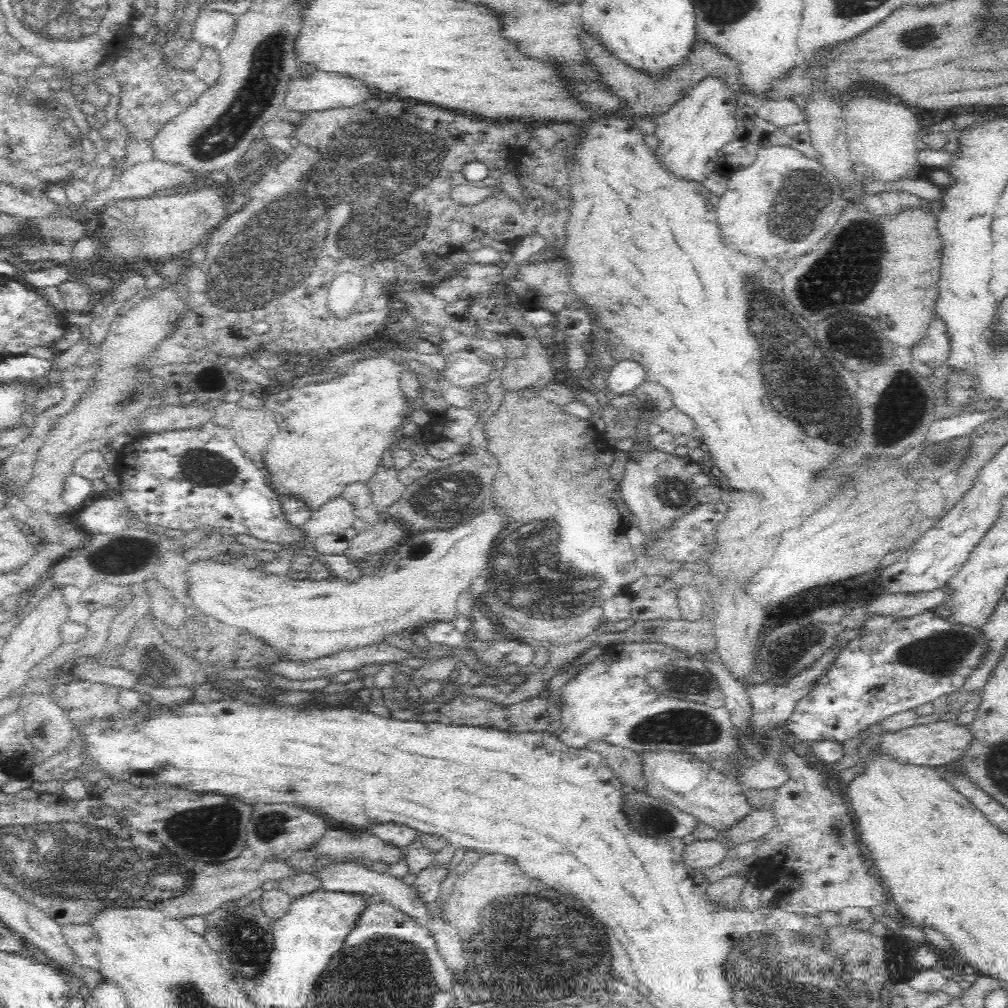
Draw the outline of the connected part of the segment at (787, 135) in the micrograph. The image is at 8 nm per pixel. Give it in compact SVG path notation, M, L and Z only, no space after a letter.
M748 106L738 108L734 117L736 117L734 136L730 142L727 142L717 152L715 166L718 172L732 174L735 171L746 168L748 165L752 164L758 148L768 145L786 145L795 149L800 149L800 152L816 160L817 154L810 144L809 130L805 122L792 126L778 127L770 123L770 121L758 118L758 114L756 114L752 108L748 108Z

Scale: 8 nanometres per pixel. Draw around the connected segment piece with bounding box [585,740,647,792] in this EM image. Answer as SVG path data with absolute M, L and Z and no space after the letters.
M592 740L585 748L598 753L604 759L612 769L613 775L624 784L625 789L647 792L638 752L609 744L604 740Z

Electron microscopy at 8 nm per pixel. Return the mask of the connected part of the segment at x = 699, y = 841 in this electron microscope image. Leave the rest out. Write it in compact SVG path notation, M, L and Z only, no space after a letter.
M702 834L692 844L685 845L681 857L685 867L696 870L716 866L728 855L730 852L724 844Z

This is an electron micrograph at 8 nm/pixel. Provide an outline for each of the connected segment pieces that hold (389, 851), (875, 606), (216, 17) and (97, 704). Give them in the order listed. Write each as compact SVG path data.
M330 829L323 838L307 850L314 858L320 860L324 855L330 855L330 857L350 855L350 857L368 857L384 861L390 866L402 860L405 853L400 848L384 844L368 830L354 834L336 829Z
M945 588L920 594L880 596L866 604L866 616L891 616L894 620L906 620L928 610L940 611L945 598Z
M200 9L189 28L191 38L202 45L222 50L232 40L236 21L230 12Z
M76 680L72 684L48 688L54 693L54 702L66 712L74 726L86 724L92 718L102 718L104 712L136 708L140 700L146 700L136 690L90 681Z

